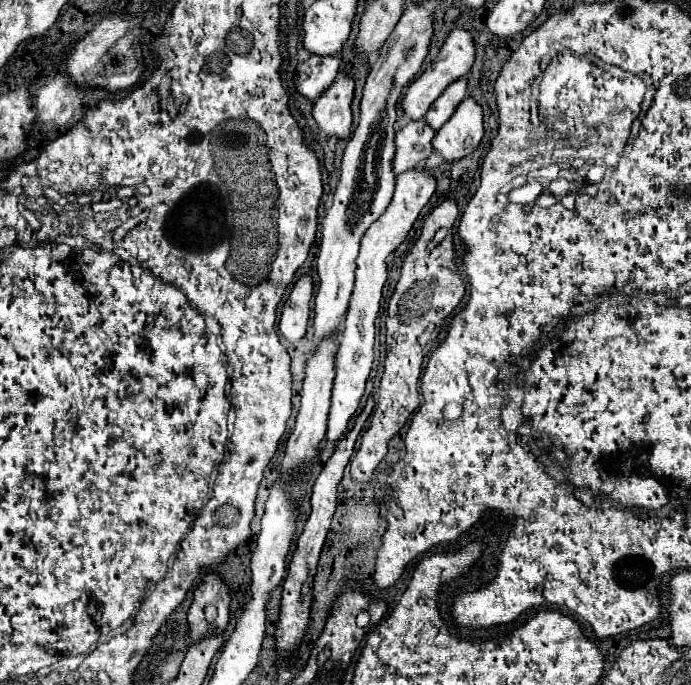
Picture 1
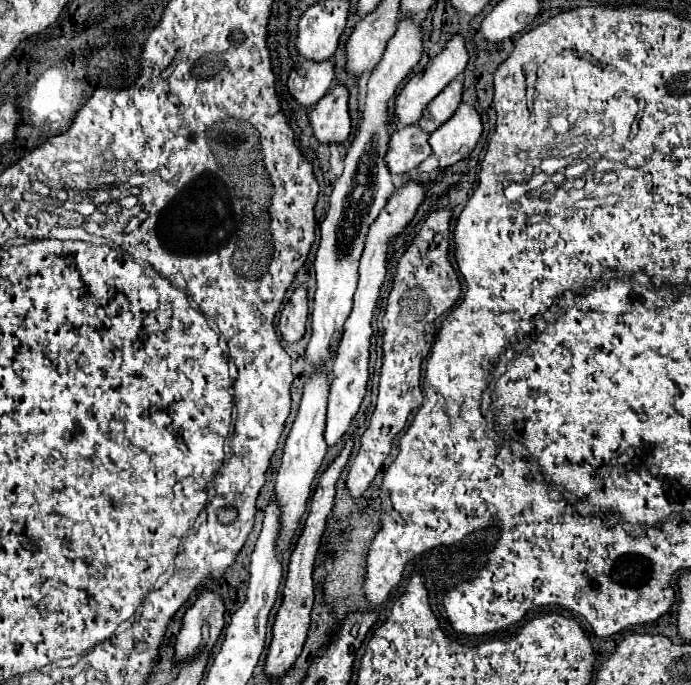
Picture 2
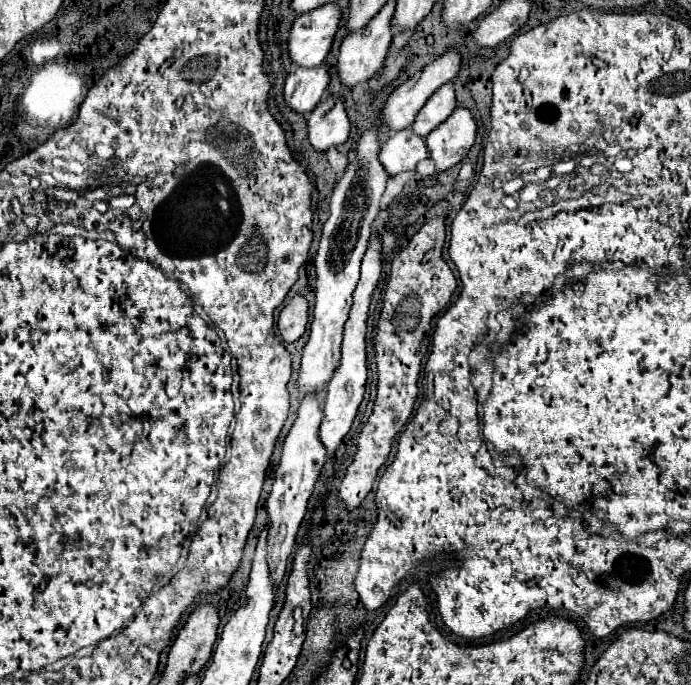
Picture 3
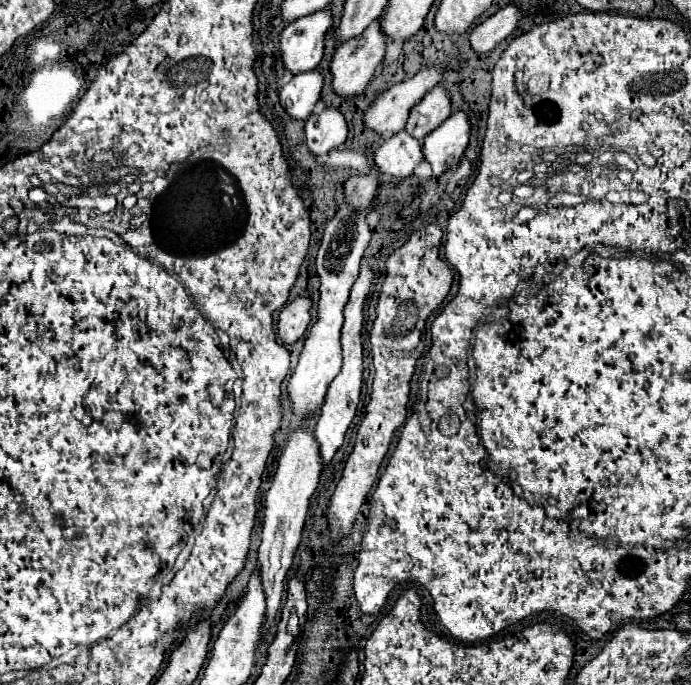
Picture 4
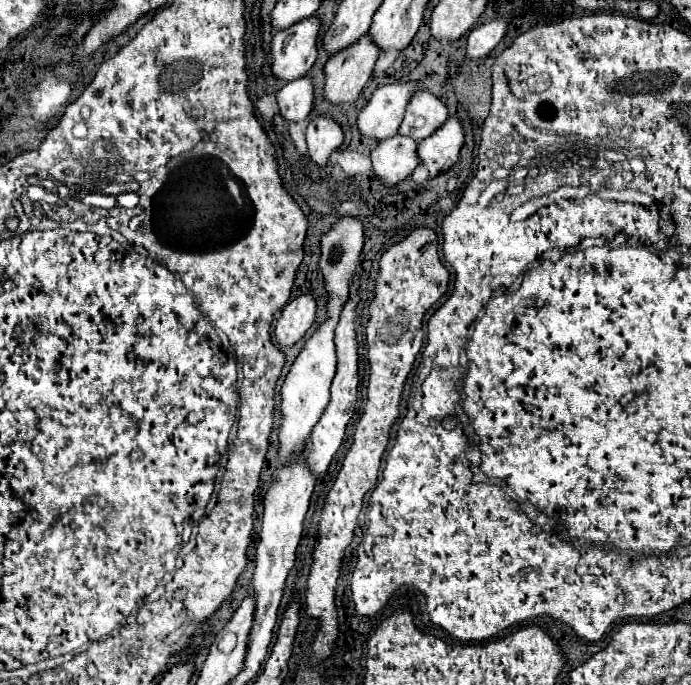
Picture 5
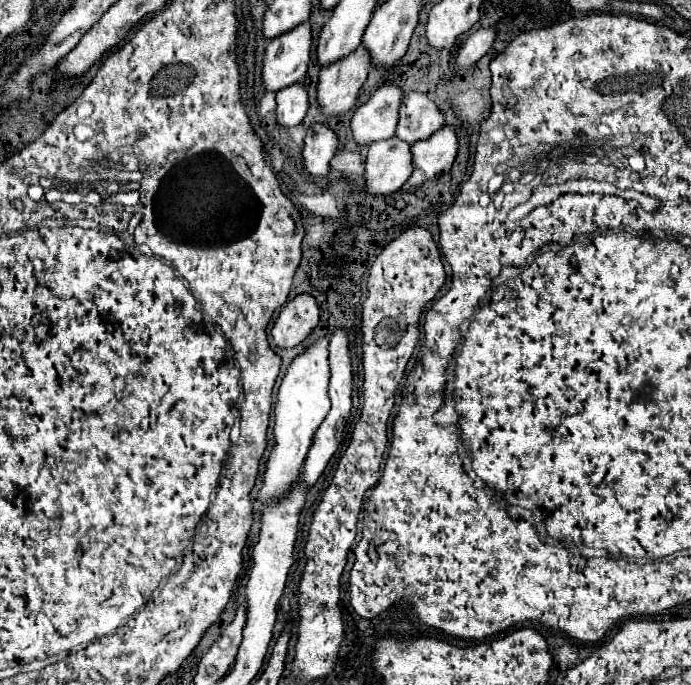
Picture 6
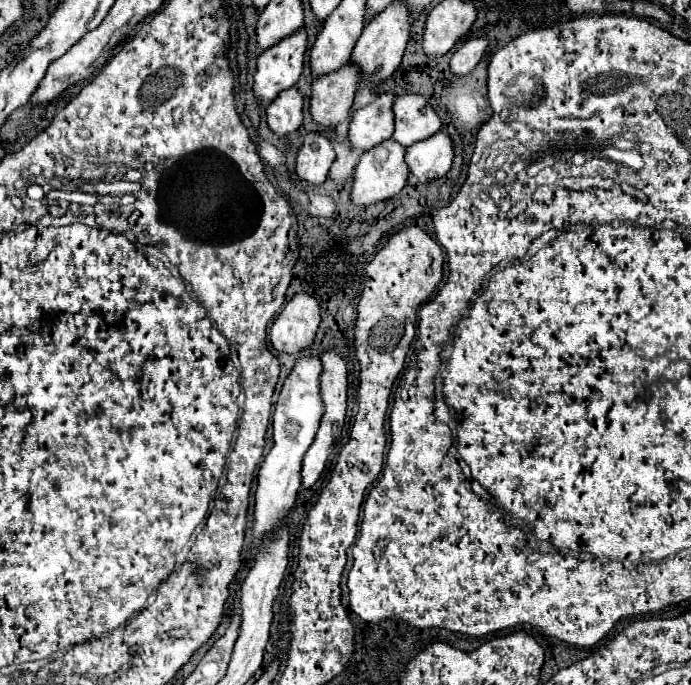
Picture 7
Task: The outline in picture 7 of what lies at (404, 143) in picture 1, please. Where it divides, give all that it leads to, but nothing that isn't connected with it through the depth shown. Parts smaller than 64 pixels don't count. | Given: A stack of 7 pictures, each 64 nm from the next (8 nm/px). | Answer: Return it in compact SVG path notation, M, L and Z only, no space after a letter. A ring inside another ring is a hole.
M384 140L380 142L378 146L374 146L372 150L364 152L364 156L360 158L358 166L356 166L356 172L354 172L354 186L352 186L352 202L358 204L358 206L368 206L368 204L374 204L374 202L380 202L380 200L388 200L392 196L396 196L404 184L406 184L406 178L410 174L408 170L408 164L404 162L404 154L406 154L406 148L400 146L396 140Z

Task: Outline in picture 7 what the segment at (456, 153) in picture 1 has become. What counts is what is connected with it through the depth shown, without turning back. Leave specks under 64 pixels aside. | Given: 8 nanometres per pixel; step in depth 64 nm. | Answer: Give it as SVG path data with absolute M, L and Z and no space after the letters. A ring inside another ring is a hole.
M440 130L432 138L420 140L406 150L408 168L420 178L420 182L442 178L452 168L452 160L454 144L446 130Z

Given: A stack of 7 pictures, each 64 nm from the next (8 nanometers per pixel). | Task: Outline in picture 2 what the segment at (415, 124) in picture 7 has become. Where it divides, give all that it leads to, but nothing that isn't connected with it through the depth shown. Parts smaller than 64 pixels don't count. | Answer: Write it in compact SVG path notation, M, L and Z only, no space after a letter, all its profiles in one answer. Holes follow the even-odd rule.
M452 80L424 110L422 118L420 118L420 128L426 132L434 132L438 130L446 120L450 120L450 116L454 114L454 110L458 108L458 104L462 102L462 80Z

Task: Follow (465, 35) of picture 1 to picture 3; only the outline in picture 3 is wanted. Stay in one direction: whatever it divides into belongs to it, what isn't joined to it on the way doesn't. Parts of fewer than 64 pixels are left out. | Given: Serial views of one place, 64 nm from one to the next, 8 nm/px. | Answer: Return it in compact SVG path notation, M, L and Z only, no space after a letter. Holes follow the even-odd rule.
M450 48L446 54L442 54L442 56L438 56L436 60L432 60L420 74L414 74L412 78L408 78L404 84L400 84L400 86L390 94L390 98L386 100L386 106L384 106L384 110L382 110L382 112L384 112L382 122L384 122L390 130L408 128L408 126L414 122L414 118L416 118L416 114L420 112L420 108L424 106L424 102L428 102L428 98L430 98L440 86L444 86L446 82L452 82L452 80L458 76L460 66L462 66L462 56L460 56L460 52L458 52L456 48Z

